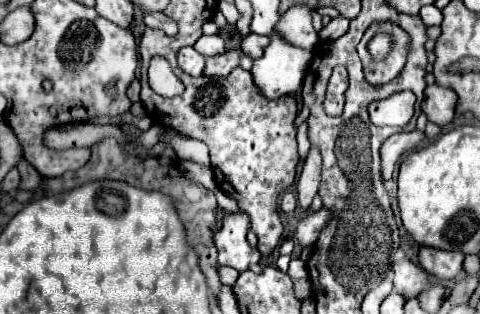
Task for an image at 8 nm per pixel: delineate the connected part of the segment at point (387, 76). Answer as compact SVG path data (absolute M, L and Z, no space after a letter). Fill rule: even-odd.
M378 21L378 23L372 23L372 27L368 27L366 35L364 35L364 41L358 45L358 55L360 55L360 61L362 61L362 69L364 69L364 77L370 85L386 85L390 81L394 81L404 65L406 65L406 59L408 59L408 49L410 49L410 35L400 27L400 25L394 25L392 21ZM374 33L390 33L394 37L394 51L390 53L390 57L382 63L374 63L370 59L370 53L366 49L368 41L372 39Z

